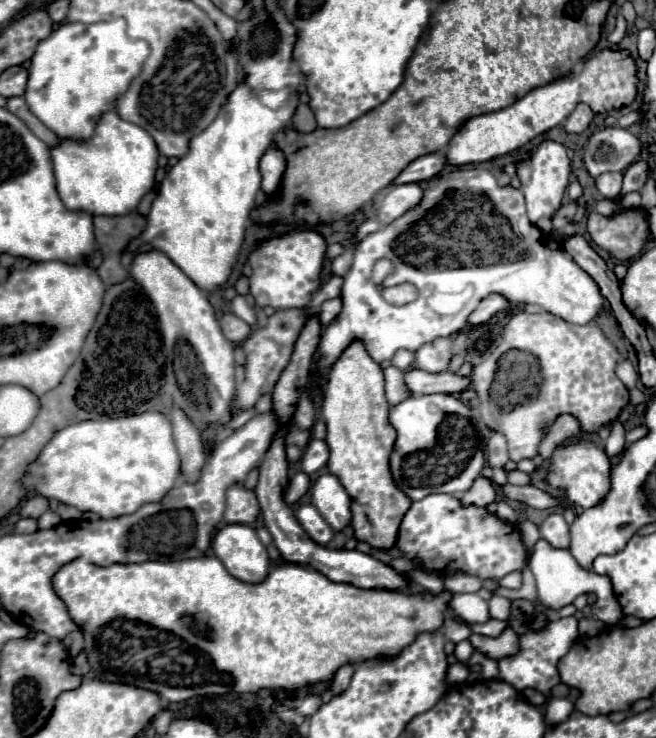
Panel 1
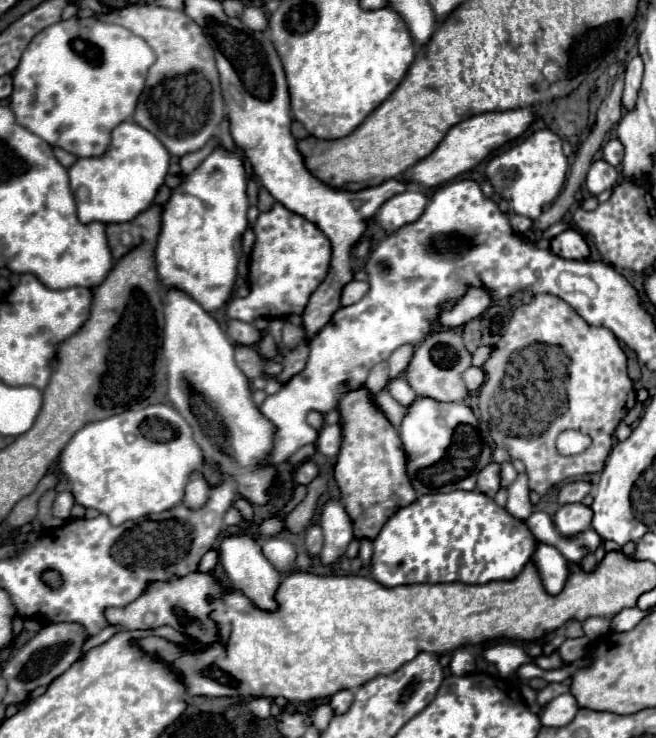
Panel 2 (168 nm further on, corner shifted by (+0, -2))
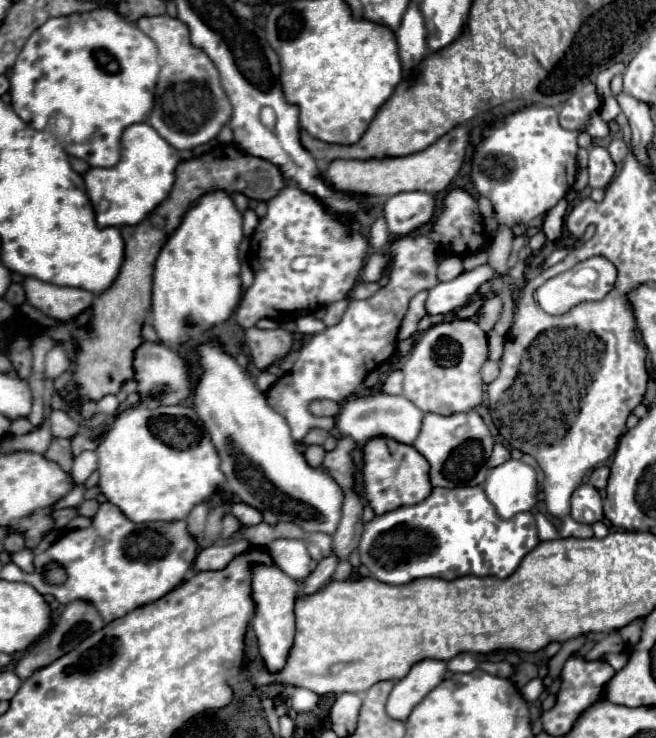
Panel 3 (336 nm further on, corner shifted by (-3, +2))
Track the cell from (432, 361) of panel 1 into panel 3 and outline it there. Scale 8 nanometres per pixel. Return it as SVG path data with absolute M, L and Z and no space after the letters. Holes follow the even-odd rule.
M456 318L428 328L412 352L396 364L404 372L404 396L412 400L422 412L452 416L474 410L482 404L484 382L480 370L488 360L486 332L472 318Z

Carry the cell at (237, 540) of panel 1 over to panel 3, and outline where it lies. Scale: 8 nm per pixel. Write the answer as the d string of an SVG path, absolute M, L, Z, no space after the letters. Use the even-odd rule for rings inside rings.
M254 566L252 570L252 598L256 602L256 614L252 628L258 638L258 656L268 672L280 672L286 666L286 658L294 644L294 602L300 592L296 580L286 576L278 566Z

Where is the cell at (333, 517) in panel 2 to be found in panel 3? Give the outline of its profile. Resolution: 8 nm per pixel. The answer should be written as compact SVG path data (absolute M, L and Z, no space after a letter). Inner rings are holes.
M328 556L328 558L320 560L318 566L316 566L316 570L304 580L304 590L302 592L304 594L314 594L318 588L326 586L330 582L334 570L336 570L336 564L338 564L336 556Z

